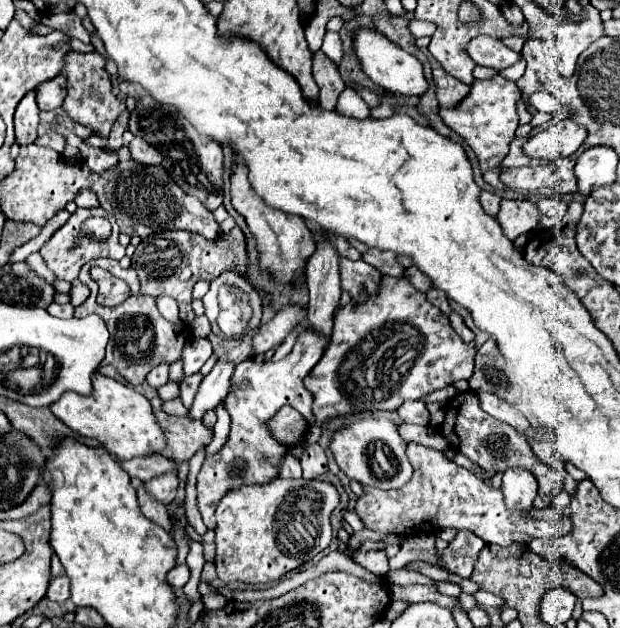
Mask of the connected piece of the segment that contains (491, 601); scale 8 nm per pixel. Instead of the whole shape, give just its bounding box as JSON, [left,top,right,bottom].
[472,591,500,607]

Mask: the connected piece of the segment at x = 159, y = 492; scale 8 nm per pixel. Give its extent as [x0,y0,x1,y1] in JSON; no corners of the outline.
[146,473,178,505]

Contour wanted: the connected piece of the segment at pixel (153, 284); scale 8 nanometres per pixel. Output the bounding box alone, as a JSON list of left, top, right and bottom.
[132,225,246,323]

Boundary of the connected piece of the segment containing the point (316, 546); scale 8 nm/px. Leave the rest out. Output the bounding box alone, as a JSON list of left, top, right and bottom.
[214,479,340,585]

